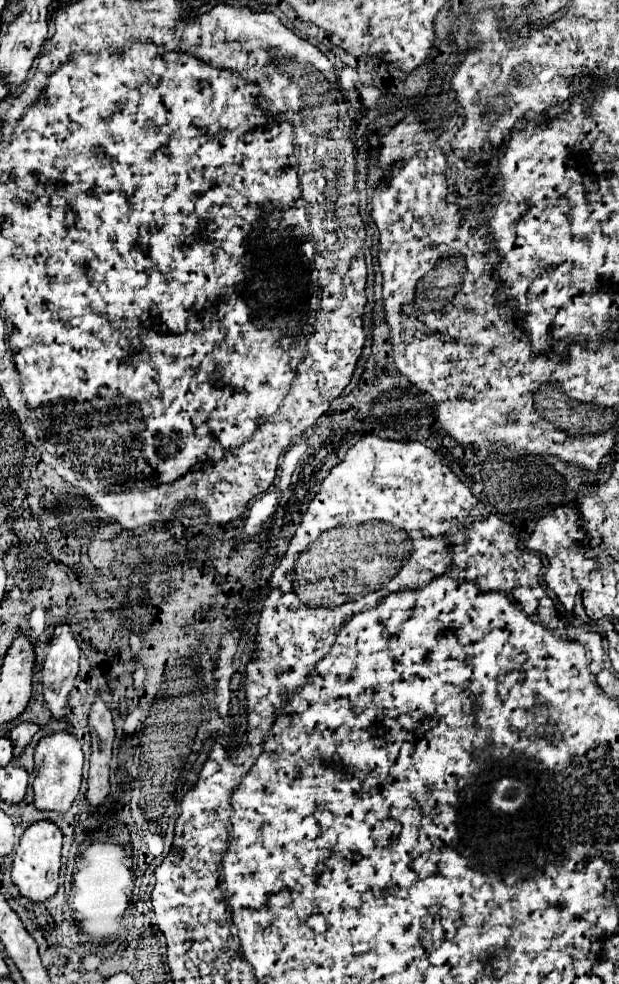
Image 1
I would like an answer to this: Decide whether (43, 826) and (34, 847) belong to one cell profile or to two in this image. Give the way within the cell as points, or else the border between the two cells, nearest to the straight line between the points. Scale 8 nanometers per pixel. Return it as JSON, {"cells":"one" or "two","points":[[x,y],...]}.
{"cells":"one","points":[[37,837]]}

